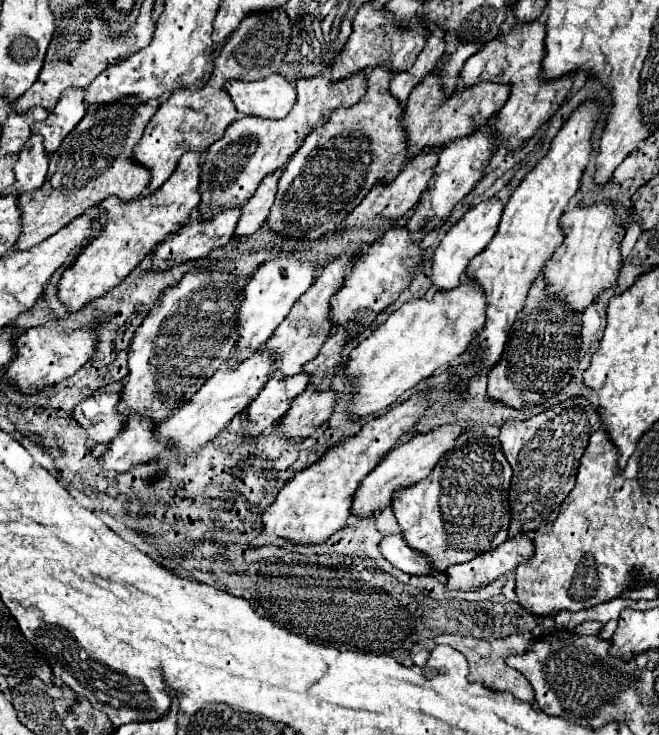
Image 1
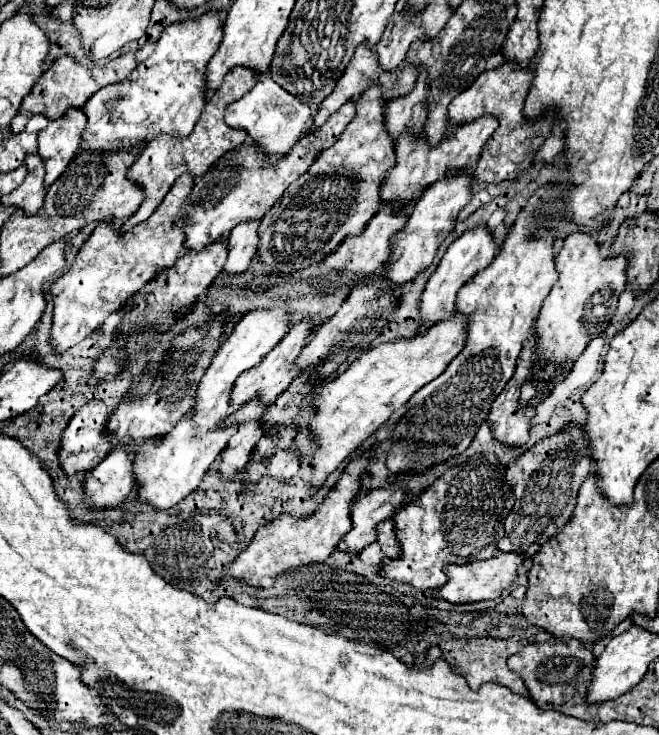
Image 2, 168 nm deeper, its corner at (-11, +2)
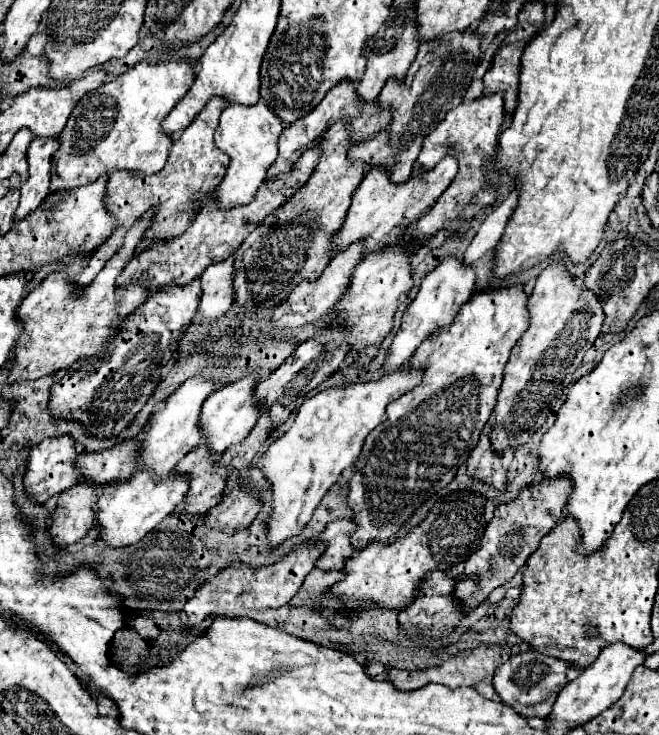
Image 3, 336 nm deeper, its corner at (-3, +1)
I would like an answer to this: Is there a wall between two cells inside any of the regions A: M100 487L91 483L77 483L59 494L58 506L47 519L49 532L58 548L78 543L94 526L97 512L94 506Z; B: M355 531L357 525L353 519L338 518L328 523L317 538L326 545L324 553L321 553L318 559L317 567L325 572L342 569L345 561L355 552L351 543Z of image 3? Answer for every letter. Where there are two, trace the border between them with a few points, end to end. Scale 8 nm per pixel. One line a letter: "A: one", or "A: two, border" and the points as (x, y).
A: one
B: one

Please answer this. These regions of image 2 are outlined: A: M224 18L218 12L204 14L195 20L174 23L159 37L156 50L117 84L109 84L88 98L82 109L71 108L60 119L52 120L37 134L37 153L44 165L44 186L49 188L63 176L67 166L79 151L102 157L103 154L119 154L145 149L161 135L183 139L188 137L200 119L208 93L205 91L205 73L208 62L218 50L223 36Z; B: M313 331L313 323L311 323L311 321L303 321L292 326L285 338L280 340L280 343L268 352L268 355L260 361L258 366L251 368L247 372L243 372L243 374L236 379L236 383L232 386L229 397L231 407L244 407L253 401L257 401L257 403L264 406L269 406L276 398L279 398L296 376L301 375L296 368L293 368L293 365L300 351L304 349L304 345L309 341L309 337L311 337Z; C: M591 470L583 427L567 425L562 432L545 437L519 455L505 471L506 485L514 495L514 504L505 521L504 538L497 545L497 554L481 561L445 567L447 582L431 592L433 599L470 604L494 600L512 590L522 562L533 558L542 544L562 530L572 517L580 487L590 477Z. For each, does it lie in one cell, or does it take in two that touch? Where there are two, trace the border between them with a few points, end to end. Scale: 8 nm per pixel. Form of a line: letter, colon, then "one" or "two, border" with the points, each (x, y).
A: two, border (82, 109), (81, 111), (84, 114), (86, 123), (80, 136), (80, 149)
B: one
C: two, border (498, 552), (512, 551), (525, 559)

